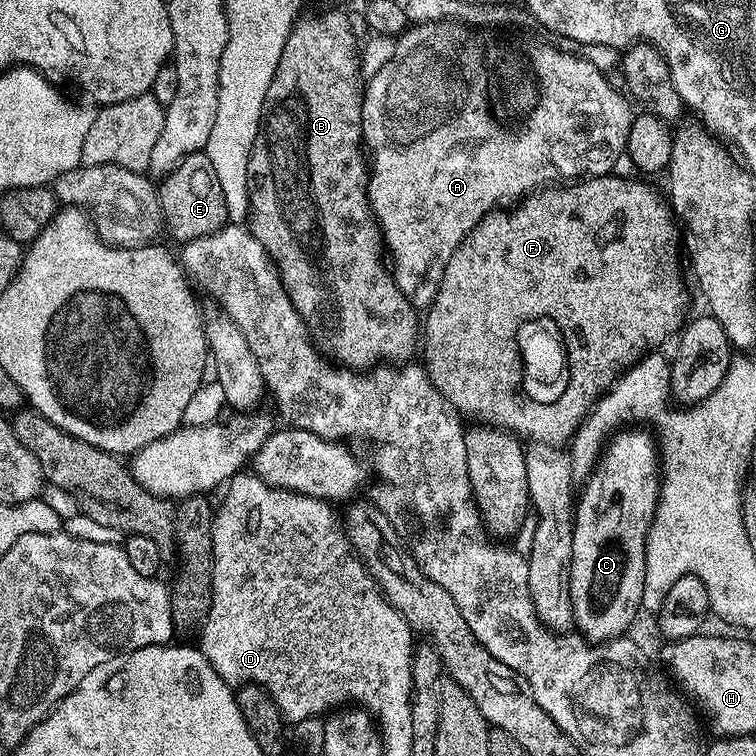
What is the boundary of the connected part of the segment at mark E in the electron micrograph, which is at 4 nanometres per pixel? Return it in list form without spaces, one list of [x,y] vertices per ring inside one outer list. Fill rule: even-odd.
[[[207,151],[195,152],[177,166],[169,176],[163,177],[158,184],[160,198],[160,214],[163,227],[179,242],[187,242],[194,238],[202,238],[208,234],[219,232],[229,223],[226,210],[226,198],[222,195],[222,186],[218,183],[218,174],[214,174],[214,165],[211,164]]]

